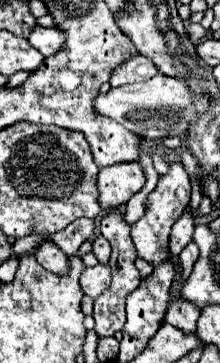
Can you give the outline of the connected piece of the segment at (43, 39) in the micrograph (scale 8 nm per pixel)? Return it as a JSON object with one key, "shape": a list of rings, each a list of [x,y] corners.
{"shape":[[[35,26],[33,32],[29,34],[29,42],[43,56],[53,56],[55,52],[59,52],[59,48],[63,48],[63,40],[67,40],[67,36],[63,36],[63,32],[59,32],[57,28],[41,28],[41,26]]]}

